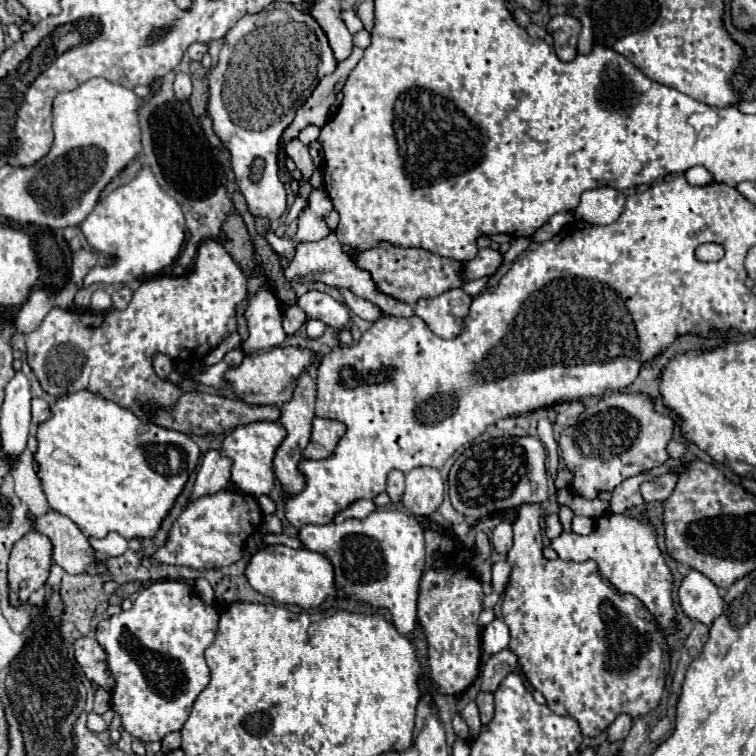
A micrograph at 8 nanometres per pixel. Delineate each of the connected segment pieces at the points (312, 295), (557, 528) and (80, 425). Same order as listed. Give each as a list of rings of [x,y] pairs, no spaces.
[[[306,291],[296,299],[296,305],[310,317],[320,319],[332,329],[344,329],[350,321],[350,311],[344,303],[336,301],[328,293],[322,291]]]
[[[558,513],[546,515],[546,535],[550,539],[554,539],[558,533],[562,533],[562,525],[560,525],[560,519],[558,519]]]
[[[78,391],[62,395],[52,405],[54,417],[38,425],[38,453],[40,465],[38,479],[46,493],[48,505],[70,517],[88,537],[106,537],[116,531],[124,539],[152,539],[156,537],[162,521],[182,493],[190,473],[196,469],[200,459],[198,445],[180,431],[164,429],[152,421],[142,421],[130,409],[120,407],[108,399],[100,399],[90,391]]]

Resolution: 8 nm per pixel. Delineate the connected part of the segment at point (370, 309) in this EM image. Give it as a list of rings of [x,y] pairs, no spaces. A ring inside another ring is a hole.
[[[338,289],[338,291],[340,291],[340,295],[344,297],[344,303],[350,305],[352,313],[356,313],[358,317],[362,317],[362,319],[366,319],[366,321],[376,321],[376,319],[380,319],[382,311],[380,311],[376,305],[368,303],[366,299],[360,299],[358,295],[354,295],[354,293],[348,291],[348,289]]]

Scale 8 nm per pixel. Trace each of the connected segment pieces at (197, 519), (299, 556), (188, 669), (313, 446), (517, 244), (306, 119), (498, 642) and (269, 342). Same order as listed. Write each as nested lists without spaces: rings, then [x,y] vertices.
[[[224,489],[212,495],[194,499],[174,523],[170,537],[154,555],[158,563],[186,565],[194,569],[220,569],[242,559],[246,539],[262,525],[262,509],[254,495]]]
[[[284,545],[264,547],[256,555],[252,555],[246,567],[246,577],[250,585],[262,595],[268,595],[282,605],[298,605],[302,609],[318,607],[328,597],[338,595],[334,567],[330,559],[326,555],[320,555],[308,549],[290,549]]]
[[[156,581],[142,589],[130,611],[112,615],[98,623],[96,639],[108,653],[108,667],[116,679],[112,693],[112,709],[122,717],[124,729],[140,741],[158,741],[170,731],[180,731],[186,723],[196,697],[210,683],[210,669],[204,661],[204,651],[214,643],[220,613],[206,605],[184,581]]]
[[[314,417],[310,443],[304,449],[304,459],[326,459],[332,457],[338,441],[346,433],[346,425],[332,419]]]
[[[513,238],[509,250],[503,254],[503,264],[514,261],[515,258],[517,259],[518,256],[529,247],[531,242],[530,238]]]
[[[354,47],[350,57],[340,61],[336,71],[330,75],[324,75],[318,83],[318,87],[314,89],[314,93],[308,97],[308,101],[304,103],[304,107],[300,107],[300,111],[296,113],[296,119],[292,121],[292,127],[288,127],[288,131],[284,131],[284,139],[282,139],[282,147],[286,147],[286,143],[294,137],[298,137],[298,133],[308,127],[308,125],[318,125],[322,127],[328,119],[328,107],[334,103],[336,93],[344,87],[350,71],[358,65],[358,61],[362,59],[364,51],[360,47]]]
[[[494,619],[488,627],[482,631],[482,649],[490,655],[506,649],[510,643],[510,633],[508,627],[504,625],[502,619]]]
[[[268,285],[260,287],[248,299],[244,317],[250,331],[250,337],[242,343],[244,353],[278,347],[286,339],[282,329],[282,303]]]

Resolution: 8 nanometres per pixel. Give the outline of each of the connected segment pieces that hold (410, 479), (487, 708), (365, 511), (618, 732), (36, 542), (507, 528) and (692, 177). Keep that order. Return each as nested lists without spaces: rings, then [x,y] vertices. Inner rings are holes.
[[[416,467],[406,475],[406,491],[402,503],[410,513],[418,517],[430,517],[442,505],[442,497],[444,481],[438,469]]]
[[[478,691],[476,705],[478,705],[478,709],[480,709],[480,719],[482,719],[482,723],[488,723],[488,719],[492,719],[492,711],[494,711],[492,693],[490,693],[490,691]]]
[[[358,499],[358,501],[354,501],[350,507],[346,507],[346,509],[340,513],[340,517],[342,517],[342,519],[348,519],[348,517],[364,519],[364,517],[368,517],[374,509],[376,509],[376,505],[374,505],[372,501],[368,501],[368,499]]]
[[[620,713],[620,715],[614,719],[614,723],[610,725],[610,729],[608,729],[608,739],[610,739],[610,741],[624,739],[624,737],[628,735],[630,727],[632,727],[632,717],[626,715],[626,713]]]
[[[30,531],[20,539],[10,553],[8,561],[8,599],[12,607],[20,607],[28,597],[38,591],[52,567],[50,539],[38,531]]]
[[[510,523],[496,525],[496,529],[492,531],[492,539],[490,541],[492,541],[492,547],[496,549],[496,553],[506,557],[508,549],[512,547],[512,525]]]
[[[690,167],[686,171],[686,181],[690,185],[708,185],[712,183],[712,175],[704,167]]]

